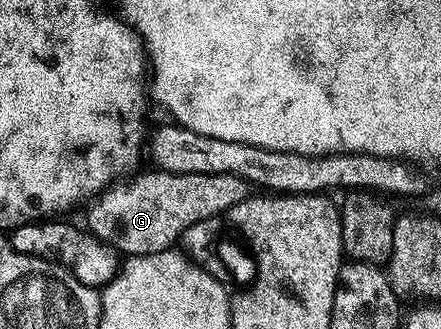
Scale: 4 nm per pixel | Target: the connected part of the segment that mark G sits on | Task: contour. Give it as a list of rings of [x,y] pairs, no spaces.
[[[156,169],[148,170],[143,172],[142,175],[134,174],[132,177],[122,178],[120,181],[106,187],[100,195],[96,196],[84,208],[84,210],[86,209],[85,223],[83,222],[84,230],[96,239],[102,239],[104,243],[110,243],[114,251],[125,257],[150,255],[151,253],[170,250],[185,234],[185,231],[191,229],[191,225],[195,225],[199,221],[224,216],[235,205],[239,205],[239,201],[249,198],[251,194],[250,184],[234,175],[167,173]]]

